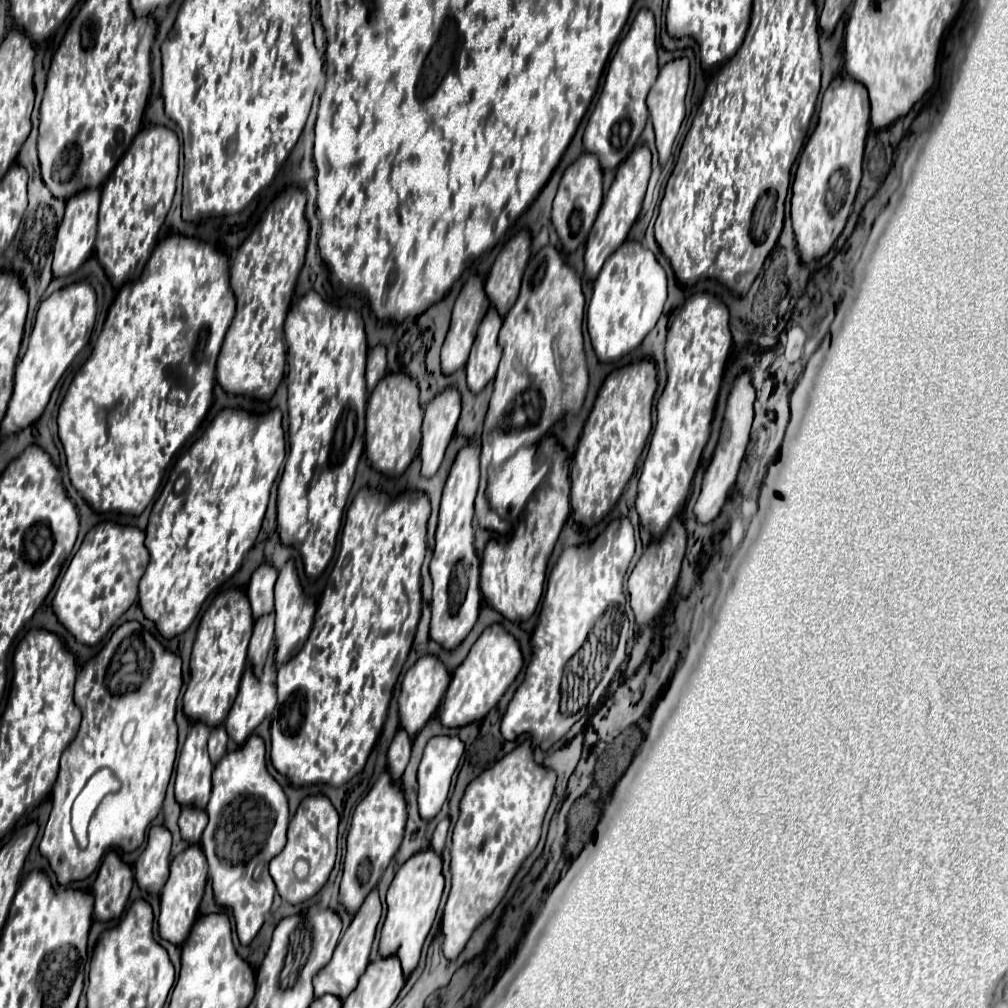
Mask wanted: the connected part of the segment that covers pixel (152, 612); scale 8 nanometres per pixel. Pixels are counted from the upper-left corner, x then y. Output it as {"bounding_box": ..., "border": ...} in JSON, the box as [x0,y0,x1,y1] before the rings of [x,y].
{"bounding_box":[138,409,286,639],"border":[[[224,409],[212,421],[206,433],[176,461],[150,513],[150,523],[146,529],[150,565],[140,579],[138,597],[142,613],[146,615],[146,619],[154,621],[162,637],[172,639],[176,635],[182,635],[198,617],[208,595],[240,569],[246,553],[254,547],[254,541],[260,533],[270,499],[270,489],[278,477],[284,457],[286,443],[280,409],[274,409],[262,417],[254,417],[236,409]]]}

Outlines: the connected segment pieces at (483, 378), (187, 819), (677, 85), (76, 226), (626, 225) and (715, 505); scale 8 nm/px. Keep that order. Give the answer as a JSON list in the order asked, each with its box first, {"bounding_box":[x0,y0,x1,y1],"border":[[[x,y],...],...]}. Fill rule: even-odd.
[{"bounding_box":[466,309,502,393],"border":[[[490,309],[484,321],[480,323],[470,359],[466,363],[468,387],[472,393],[480,393],[494,379],[498,371],[502,349],[496,343],[496,337],[500,327],[502,327],[502,317],[496,313],[496,309]]]},{"bounding_box":[180,807,208,845],"border":[[[184,807],[182,815],[180,815],[180,831],[184,841],[188,841],[190,845],[200,843],[202,831],[208,823],[208,815],[200,809],[192,809],[192,807]]]},{"bounding_box":[648,59,688,165],"border":[[[676,59],[668,63],[664,69],[660,69],[660,77],[656,79],[656,85],[648,93],[648,109],[650,109],[650,119],[654,125],[654,133],[656,133],[656,149],[658,149],[660,165],[664,165],[670,159],[672,145],[686,117],[686,103],[684,103],[686,91],[688,91],[688,61]]]},{"bounding_box":[52,189,100,277],"border":[[[88,189],[88,193],[80,193],[80,197],[70,197],[66,201],[66,215],[54,243],[54,261],[52,261],[54,277],[72,275],[92,255],[96,241],[98,207],[100,207],[100,189]]]},{"bounding_box":[584,145,650,281],"border":[[[642,145],[642,147],[636,147],[632,151],[632,155],[620,165],[616,179],[614,179],[608,195],[604,197],[600,217],[596,219],[596,225],[592,227],[592,233],[586,241],[584,263],[586,263],[586,277],[588,279],[594,281],[598,277],[604,261],[626,241],[626,235],[642,209],[642,199],[644,199],[644,193],[648,187],[648,179],[650,179],[650,149],[646,145]]]},{"bounding_box":[694,371,754,525],"border":[[[746,371],[746,373],[738,375],[738,379],[734,381],[732,393],[728,397],[728,407],[726,407],[720,439],[718,439],[712,463],[710,463],[706,475],[704,475],[702,493],[700,493],[696,507],[694,507],[694,515],[696,515],[698,523],[702,523],[702,525],[712,523],[720,515],[720,511],[722,511],[726,499],[728,499],[728,493],[730,493],[732,485],[736,483],[736,475],[738,475],[740,463],[744,459],[744,453],[746,453],[746,447],[748,447],[748,441],[750,441],[750,427],[752,427],[752,419],[754,419],[752,403],[754,403],[754,387],[750,383],[750,373]]]}]

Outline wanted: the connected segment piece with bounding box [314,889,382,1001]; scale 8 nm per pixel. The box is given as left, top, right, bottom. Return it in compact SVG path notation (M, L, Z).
M374 889L364 905L360 907L360 911L354 915L350 927L346 929L346 933L342 935L336 951L334 951L334 957L332 961L314 977L314 993L316 997L322 997L322 995L336 995L340 1001L344 1001L358 985L358 979L362 977L362 973L366 971L368 963L370 963L370 949L372 949L372 941L374 941L374 933L376 933L376 925L380 921L380 913L382 913L382 905L380 905L380 899L378 899L378 891Z

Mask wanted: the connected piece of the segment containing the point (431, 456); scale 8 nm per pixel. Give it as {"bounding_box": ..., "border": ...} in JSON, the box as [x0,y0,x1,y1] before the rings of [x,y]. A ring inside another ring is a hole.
{"bounding_box":[420,387,460,477],"border":[[[454,387],[440,393],[434,401],[426,405],[426,415],[422,423],[422,445],[420,445],[424,477],[436,475],[444,459],[444,451],[454,435],[458,417],[460,417],[460,393]]]}

